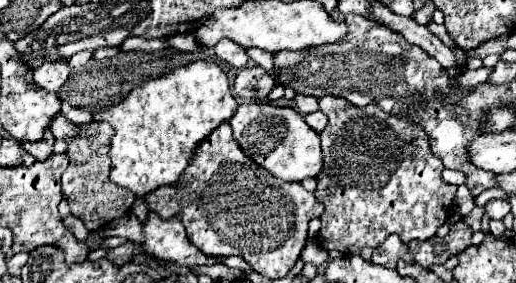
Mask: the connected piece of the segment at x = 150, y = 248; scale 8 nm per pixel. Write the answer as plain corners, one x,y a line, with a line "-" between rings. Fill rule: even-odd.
149,212
149,220
143,224
145,244
143,250
149,256
157,256
167,262
175,262
181,266
195,266
195,264
219,264
219,258
203,254
197,246
193,246
187,238
185,226
181,218
163,220
159,214

